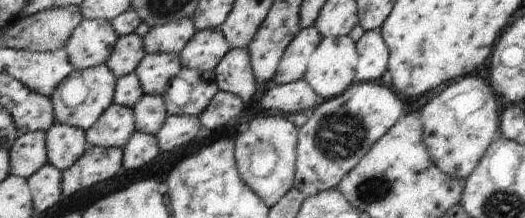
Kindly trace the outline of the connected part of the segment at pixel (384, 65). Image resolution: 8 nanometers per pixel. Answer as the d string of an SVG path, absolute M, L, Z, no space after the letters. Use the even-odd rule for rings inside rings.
M379 30L365 31L357 47L357 64L354 82L369 82L381 79L388 68L389 49Z

